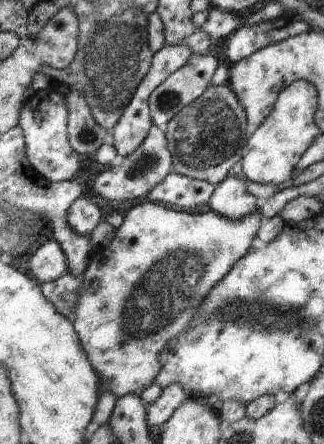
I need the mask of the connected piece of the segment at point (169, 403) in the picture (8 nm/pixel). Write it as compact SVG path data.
M178 383L167 386L153 405L147 406L146 422L148 428L156 428L164 424L182 406L188 398Z

